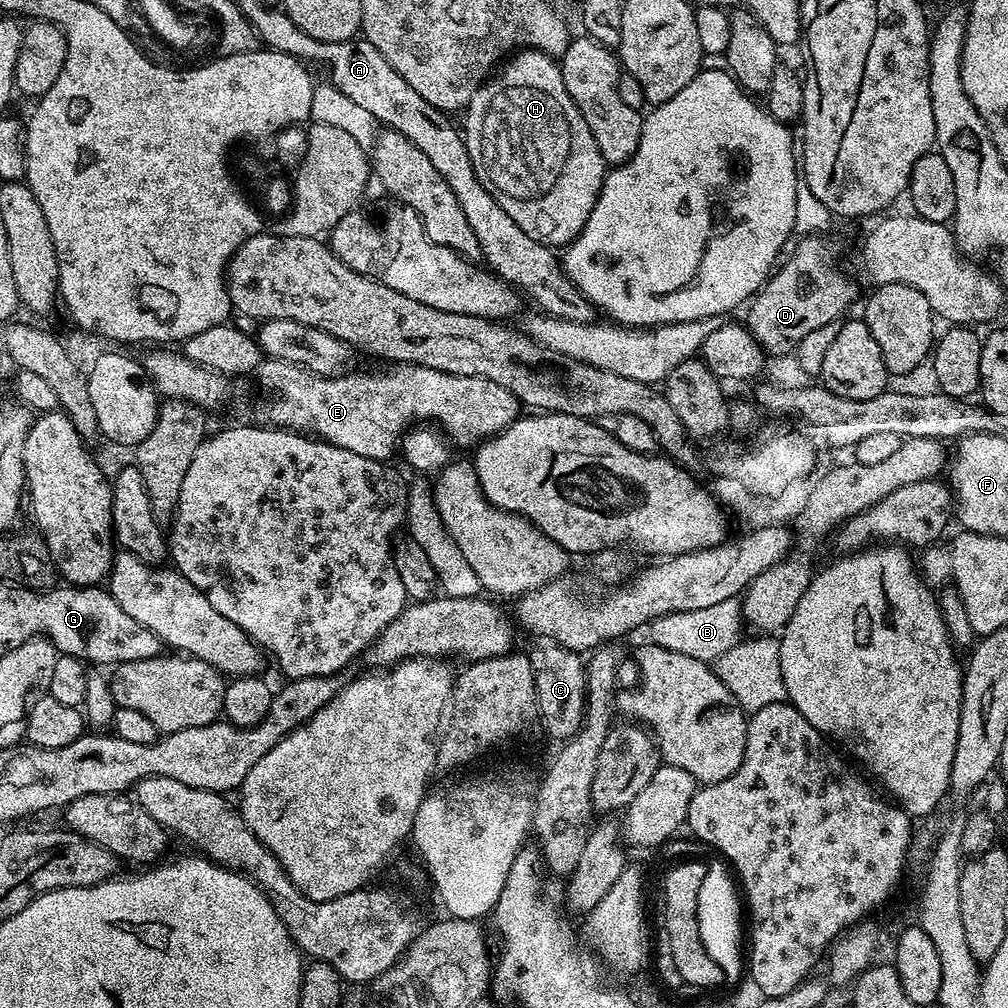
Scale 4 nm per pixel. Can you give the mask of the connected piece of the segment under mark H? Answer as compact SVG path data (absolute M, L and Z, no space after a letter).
M517 51L491 79L481 84L462 117L464 145L468 147L482 186L490 190L494 202L498 202L530 238L553 250L571 244L586 226L590 210L594 210L598 202L606 165L594 134L590 134L590 126L586 126L586 118L582 118L582 110L578 110L574 98L566 92L559 63L544 52Z

